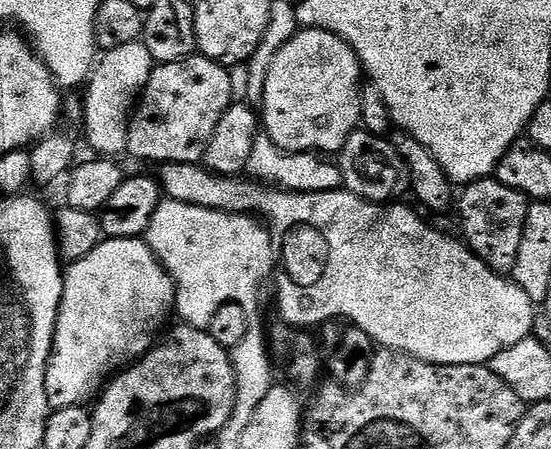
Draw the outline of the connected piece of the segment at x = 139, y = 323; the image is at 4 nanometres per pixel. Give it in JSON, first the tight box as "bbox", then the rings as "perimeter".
{"bbox":[46,238,175,411],"perimeter":[[[106,238],[84,260],[69,263],[62,280],[54,347],[46,364],[51,411],[86,406],[89,398],[97,399],[115,371],[149,352],[156,342],[153,334],[175,310],[172,276],[142,238]]]}

